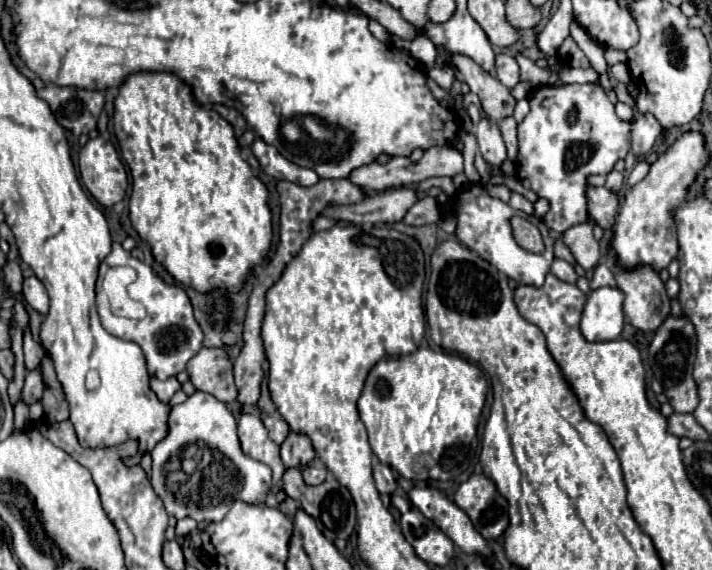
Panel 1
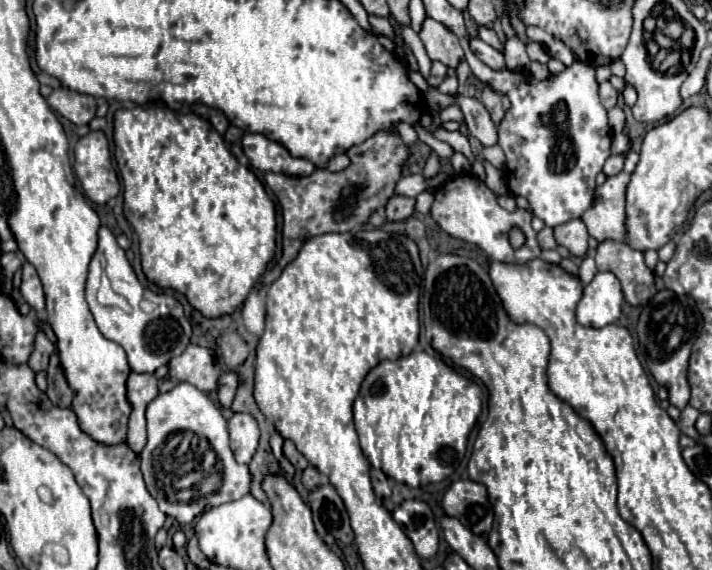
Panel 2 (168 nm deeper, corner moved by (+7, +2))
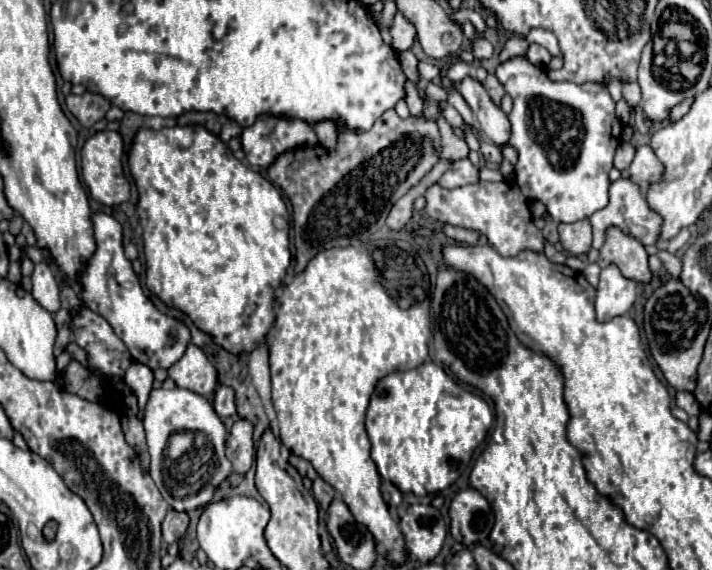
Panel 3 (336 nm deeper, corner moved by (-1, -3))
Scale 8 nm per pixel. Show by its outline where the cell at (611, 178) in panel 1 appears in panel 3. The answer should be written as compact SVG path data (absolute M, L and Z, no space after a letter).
M622 143L622 145L618 147L618 151L616 151L614 167L616 167L616 169L620 169L620 171L628 169L628 167L630 167L630 163L632 163L632 159L634 159L634 153L636 153L636 149L634 149L630 143Z

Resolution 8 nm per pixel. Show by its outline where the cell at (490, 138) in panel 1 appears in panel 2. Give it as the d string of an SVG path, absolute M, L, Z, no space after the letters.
M458 94L456 102L460 106L460 110L466 116L466 124L468 130L474 138L480 140L482 146L494 146L498 142L498 134L496 134L496 124L492 122L488 110L484 108L484 104L478 98L470 98L466 94Z

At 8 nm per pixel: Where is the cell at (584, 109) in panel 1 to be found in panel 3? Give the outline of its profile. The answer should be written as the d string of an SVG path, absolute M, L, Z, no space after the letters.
M522 57L496 67L496 77L514 101L514 109L508 115L512 123L508 145L518 151L514 165L516 185L526 199L542 201L556 223L576 223L604 209L610 187L608 173L622 133L622 123L614 115L614 101L606 85L556 83Z

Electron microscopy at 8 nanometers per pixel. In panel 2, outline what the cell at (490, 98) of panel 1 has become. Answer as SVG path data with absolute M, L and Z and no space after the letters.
M430 16L424 18L418 36L424 42L430 60L440 60L446 66L456 68L458 60L464 56L458 36L452 30L448 30L444 24L432 20Z

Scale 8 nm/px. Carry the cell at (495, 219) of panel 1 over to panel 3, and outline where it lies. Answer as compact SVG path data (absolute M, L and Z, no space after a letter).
M478 181L458 189L442 189L440 185L432 185L426 191L426 213L442 223L474 229L488 237L488 243L504 257L514 257L524 249L544 253L544 237L540 229L532 223L532 215L528 211L528 199L520 193L516 185L508 185L506 181L490 183Z

